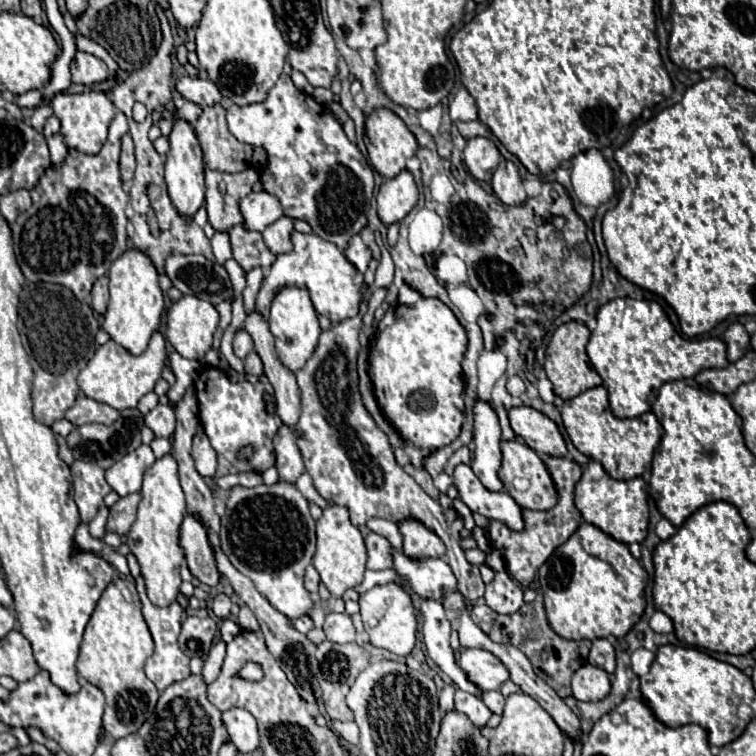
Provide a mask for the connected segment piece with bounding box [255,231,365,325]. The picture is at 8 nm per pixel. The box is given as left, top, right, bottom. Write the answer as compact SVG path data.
M293 231L291 239L293 239L293 251L277 255L275 263L265 273L265 279L263 279L263 285L257 295L257 303L255 303L257 313L263 319L267 319L275 293L281 287L295 285L295 287L309 289L315 311L319 315L331 319L333 325L339 323L341 319L355 317L359 313L359 305L363 303L363 293L365 293L365 283L355 283L355 275L357 275L355 265L345 257L343 251L339 251L337 245L333 245L313 233L305 235L305 233Z

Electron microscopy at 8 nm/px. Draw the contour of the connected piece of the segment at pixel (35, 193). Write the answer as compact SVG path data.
M117 111L109 137L103 149L97 155L85 155L75 149L69 149L69 157L61 167L49 167L39 183L31 189L33 205L25 213L21 213L15 223L11 223L11 233L15 241L17 263L27 281L49 281L69 287L79 301L83 301L93 283L103 277L111 263L127 251L127 217L125 207L129 195L123 191L121 173L119 173L119 151L121 151L121 135L127 133L127 117Z

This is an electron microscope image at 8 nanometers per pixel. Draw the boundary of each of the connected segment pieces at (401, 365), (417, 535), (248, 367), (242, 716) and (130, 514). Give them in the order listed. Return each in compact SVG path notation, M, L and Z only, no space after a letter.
M423 297L411 307L397 307L395 323L379 335L369 365L374 394L399 435L415 447L435 451L459 437L465 421L465 381L461 369L465 351L465 327L439 299Z
M405 519L399 523L399 529L403 533L405 555L409 555L409 559L429 559L429 557L443 559L445 557L443 541L419 521Z
M251 351L245 357L245 371L247 371L247 375L255 375L255 377L263 375L263 363L261 363L261 359L259 359L259 355L255 351Z
M229 709L223 713L225 727L229 731L231 743L245 755L253 753L259 747L259 733L257 733L257 721L253 715L245 709Z
M131 493L127 497L121 497L109 513L109 521L107 521L107 531L115 531L119 535L127 535L129 527L135 521L137 515L137 505L141 501L141 493Z

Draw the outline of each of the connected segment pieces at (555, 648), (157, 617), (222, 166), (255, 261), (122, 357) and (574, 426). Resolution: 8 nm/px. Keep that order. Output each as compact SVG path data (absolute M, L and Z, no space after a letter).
M539 595L531 603L525 603L519 611L515 611L511 615L497 615L489 637L495 643L509 643L509 645L515 645L517 649L521 649L527 655L527 659L531 661L533 671L549 687L553 687L559 697L569 697L571 695L571 685L569 685L571 675L577 671L577 667L585 665L587 653L589 653L589 645L585 645L585 641L563 639L551 629L549 621L545 617L543 595Z
M141 575L135 581L137 581L137 591L139 591L139 597L143 603L143 617L149 625L149 631L151 631L153 641L155 641L155 653L145 661L145 675L155 683L155 687L159 691L163 691L171 683L189 677L189 657L177 645L177 635L181 629L181 617L183 617L185 609L177 601L173 601L169 607L155 607L145 593L145 583L143 583Z
M205 107L195 123L197 139L203 147L203 163L213 171L239 173L251 167L253 147L239 143L229 135L225 123L225 107Z
M237 225L233 227L233 231L229 231L229 235L233 259L241 265L245 273L253 267L269 267L273 263L275 255L265 247L261 233L247 231L243 225Z
M161 331L153 333L147 349L141 355L129 355L129 351L125 351L119 343L113 343L113 339L109 339L95 351L93 359L79 373L77 381L87 397L115 409L129 409L137 407L139 399L153 391L157 379L161 379L165 365L167 365L167 345Z
M601 385L601 387L593 387L573 399L565 401L565 405L561 409L563 425L565 425L573 445L583 455L599 461L613 479L639 477L645 473L647 467L651 467L655 447L659 445L665 431L651 411L643 413L641 417L635 417L635 419L615 417L609 407L607 395L609 395L607 389Z

